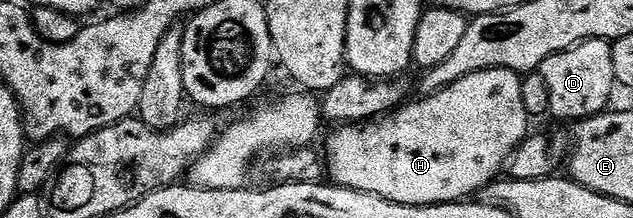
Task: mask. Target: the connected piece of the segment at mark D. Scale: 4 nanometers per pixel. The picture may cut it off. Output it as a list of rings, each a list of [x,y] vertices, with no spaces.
[[[589,39],[585,43],[575,45],[571,49],[555,53],[551,57],[547,57],[547,61],[541,63],[539,74],[543,77],[543,81],[547,81],[547,90],[551,97],[549,115],[552,118],[580,121],[589,119],[592,115],[599,115],[610,106],[609,98],[613,95],[613,87],[615,88],[613,48],[610,40]]]

